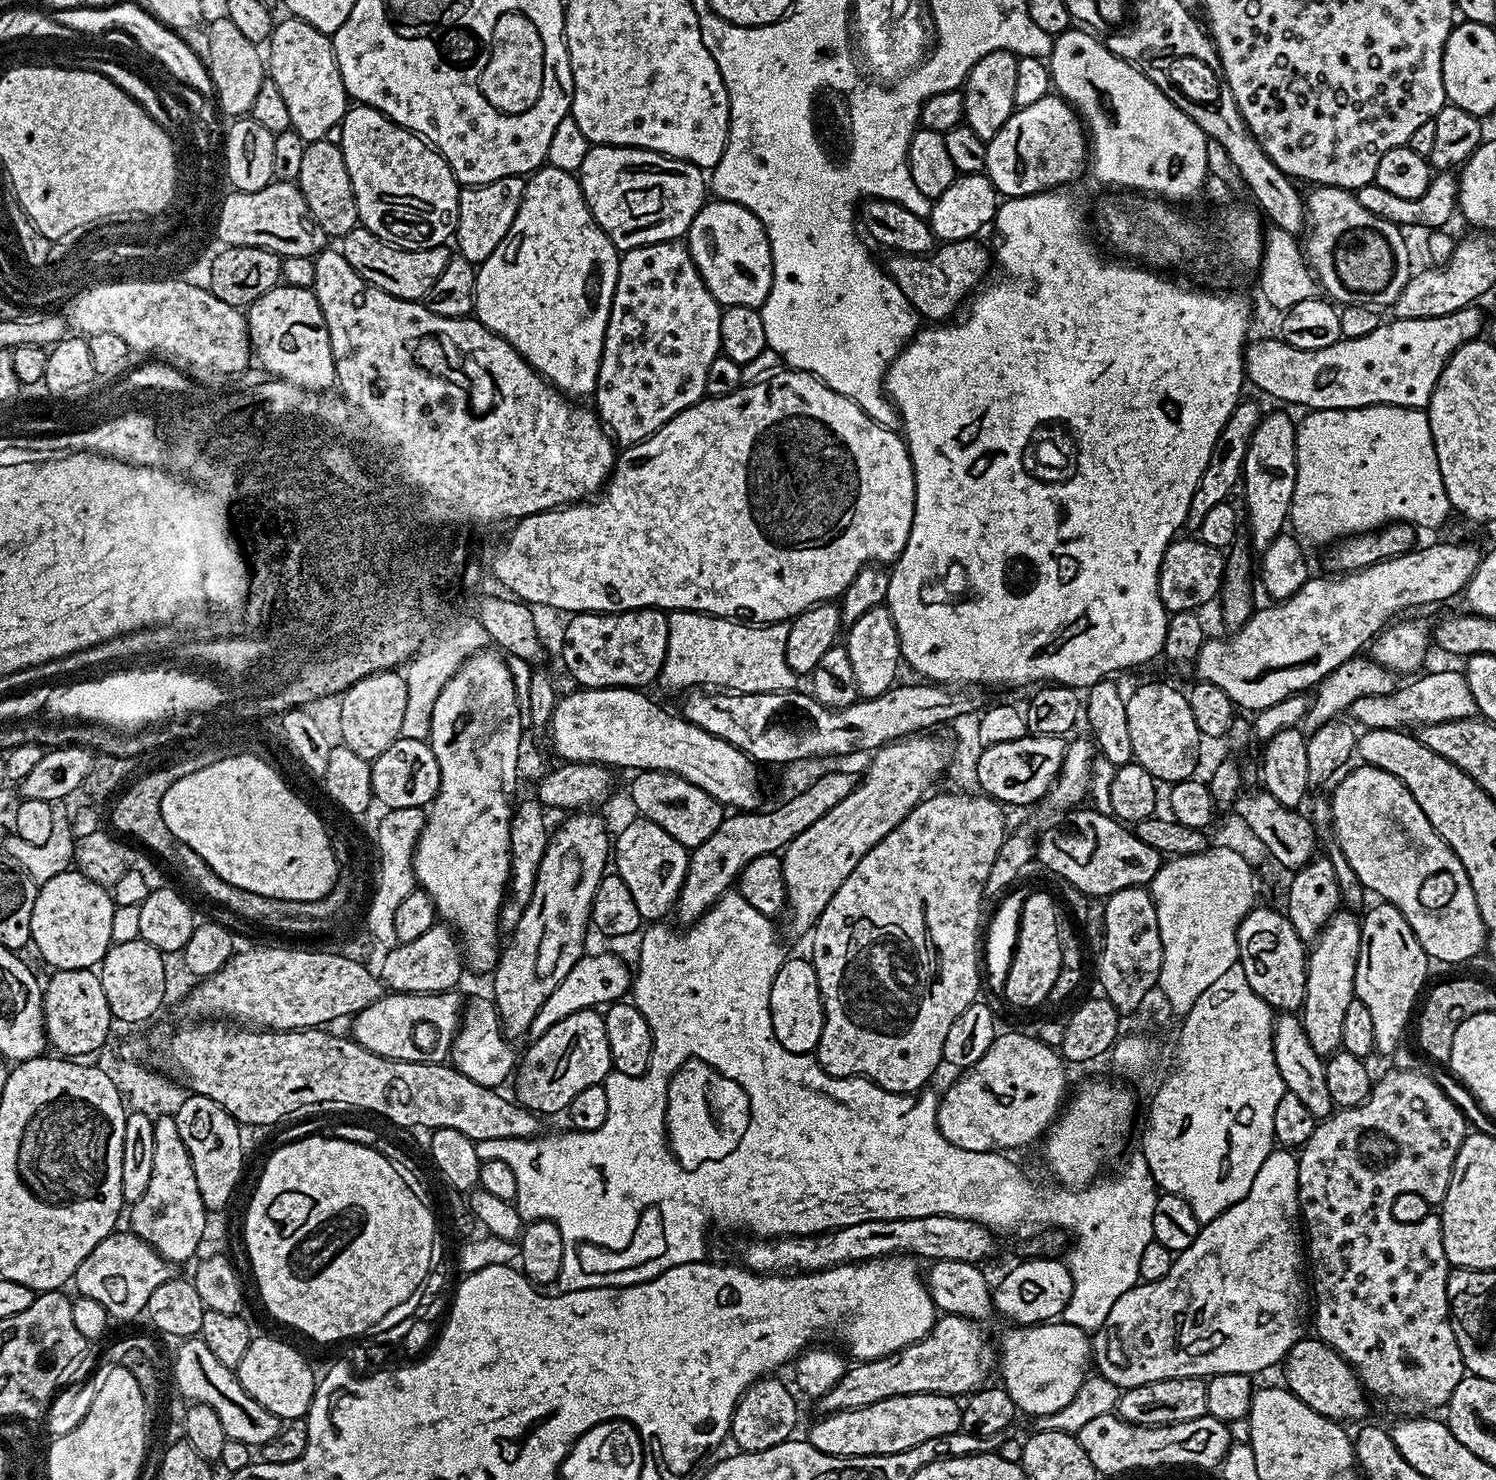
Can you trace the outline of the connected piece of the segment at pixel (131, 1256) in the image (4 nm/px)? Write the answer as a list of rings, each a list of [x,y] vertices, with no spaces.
[[[117,1230],[102,1238],[102,1242],[86,1254],[76,1271],[74,1285],[79,1295],[102,1302],[113,1321],[132,1320],[147,1309],[150,1294],[154,1294],[162,1282],[173,1279],[173,1276],[173,1265],[162,1259],[147,1242],[130,1230]]]

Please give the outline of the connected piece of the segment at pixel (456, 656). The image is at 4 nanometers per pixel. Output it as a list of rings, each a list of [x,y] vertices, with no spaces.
[[[477,620],[464,636],[460,636],[456,644],[452,644],[452,640],[445,640],[442,636],[439,638],[444,641],[444,644],[440,644],[440,648],[432,644],[423,649],[414,659],[410,660],[405,669],[407,702],[400,732],[403,739],[425,740],[431,735],[433,708],[438,694],[442,692],[442,687],[453,677],[453,674],[457,672],[469,656],[473,656],[476,652],[483,651],[491,645],[489,634],[486,633],[480,620]]]

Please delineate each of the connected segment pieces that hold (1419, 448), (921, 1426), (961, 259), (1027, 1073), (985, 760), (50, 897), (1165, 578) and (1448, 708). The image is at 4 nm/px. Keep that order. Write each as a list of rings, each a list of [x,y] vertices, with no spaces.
[[[1375,404],[1365,408],[1342,408],[1339,410],[1312,410],[1303,421],[1299,421],[1296,429],[1296,481],[1294,482],[1294,498],[1290,513],[1290,524],[1295,535],[1301,541],[1309,540],[1312,544],[1320,544],[1331,536],[1343,537],[1345,534],[1368,534],[1373,530],[1379,530],[1386,524],[1403,522],[1413,526],[1424,528],[1440,528],[1447,518],[1448,512],[1453,511],[1452,503],[1448,501],[1446,486],[1442,482],[1442,474],[1438,470],[1438,458],[1434,450],[1434,438],[1430,434],[1430,422],[1427,411],[1419,408],[1399,408],[1398,406],[1386,406]]]
[[[933,1392],[910,1394],[909,1396],[895,1396],[886,1398],[882,1402],[874,1402],[874,1406],[866,1406],[849,1412],[834,1412],[825,1415],[812,1429],[806,1433],[809,1444],[814,1445],[822,1454],[835,1456],[885,1456],[898,1454],[918,1446],[918,1442],[926,1442],[930,1438],[949,1436],[951,1432],[961,1431],[960,1409],[961,1401],[954,1396],[943,1396]]]
[[[979,239],[950,240],[941,243],[931,254],[911,256],[905,252],[889,255],[886,271],[906,294],[906,302],[914,309],[917,317],[928,322],[944,322],[957,315],[956,307],[967,301],[981,287],[988,272],[990,252],[980,245]]]
[[[1001,1031],[990,1050],[986,1050],[986,1054],[978,1058],[976,1065],[961,1075],[964,1077],[961,1078],[960,1085],[952,1084],[948,1089],[943,1089],[938,1110],[938,1126],[942,1138],[962,1150],[975,1152],[1020,1148],[1031,1140],[1039,1141],[1061,1111],[1062,1101],[1065,1099],[1064,1068],[1066,1069],[1066,1064],[1059,1051],[1046,1046],[1035,1035]]]
[[[1029,734],[1014,742],[998,742],[998,746],[983,749],[976,760],[979,791],[1005,806],[1043,801],[1062,770],[1065,747],[1065,741],[1059,736]]]
[[[65,870],[39,885],[36,901],[34,902],[34,914],[30,918],[31,943],[34,948],[36,944],[41,958],[49,964],[49,969],[95,969],[114,943],[112,938],[112,920],[115,916],[116,908],[112,903],[109,889],[98,886],[98,882],[90,882],[90,878],[86,878],[81,872]]]
[[[1198,538],[1192,540],[1173,539],[1166,554],[1162,554],[1162,566],[1158,574],[1158,595],[1169,612],[1196,612],[1215,601],[1224,581],[1225,553],[1214,546],[1206,546]]]
[[[1461,669],[1438,670],[1423,673],[1412,684],[1397,687],[1388,695],[1374,695],[1358,698],[1349,708],[1349,717],[1360,722],[1365,729],[1401,729],[1414,726],[1420,728],[1430,724],[1441,724],[1448,721],[1473,719],[1477,714],[1477,702],[1470,691],[1469,683]]]

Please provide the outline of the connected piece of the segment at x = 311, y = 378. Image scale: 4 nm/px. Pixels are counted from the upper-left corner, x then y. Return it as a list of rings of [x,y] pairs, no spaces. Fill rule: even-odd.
[[[289,284],[274,287],[247,305],[246,319],[251,351],[255,359],[256,356],[260,359],[266,373],[309,390],[328,390],[336,384],[326,318],[311,288],[295,288]]]

